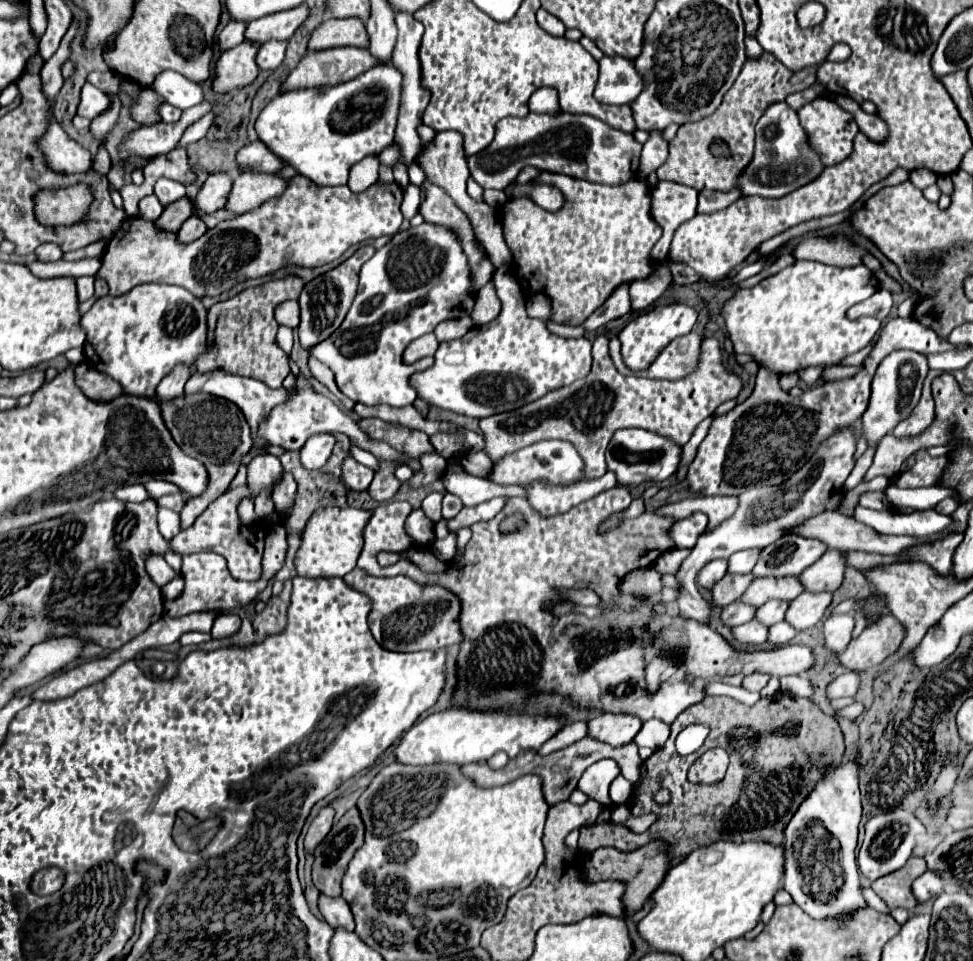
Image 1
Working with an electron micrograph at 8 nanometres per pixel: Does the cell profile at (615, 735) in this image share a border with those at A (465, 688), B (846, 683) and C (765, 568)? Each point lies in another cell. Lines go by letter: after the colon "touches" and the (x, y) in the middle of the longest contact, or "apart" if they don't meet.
A: touches (627, 714)
B: apart
C: apart

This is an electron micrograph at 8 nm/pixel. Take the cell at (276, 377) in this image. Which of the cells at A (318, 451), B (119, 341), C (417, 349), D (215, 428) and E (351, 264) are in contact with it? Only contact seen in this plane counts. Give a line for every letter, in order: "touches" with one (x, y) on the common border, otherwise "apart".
A: apart
B: touches (207, 338)
C: apart
D: apart
E: touches (301, 291)

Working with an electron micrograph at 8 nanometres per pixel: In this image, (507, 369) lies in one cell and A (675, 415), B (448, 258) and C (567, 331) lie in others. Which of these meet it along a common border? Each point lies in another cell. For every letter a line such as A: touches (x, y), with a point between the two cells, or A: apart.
A: touches (547, 391)
B: touches (418, 371)
C: touches (560, 335)

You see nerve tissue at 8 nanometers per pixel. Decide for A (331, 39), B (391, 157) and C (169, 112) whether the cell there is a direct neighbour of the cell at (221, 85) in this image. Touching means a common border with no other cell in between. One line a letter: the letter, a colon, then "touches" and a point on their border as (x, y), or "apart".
A: apart
B: apart
C: apart

